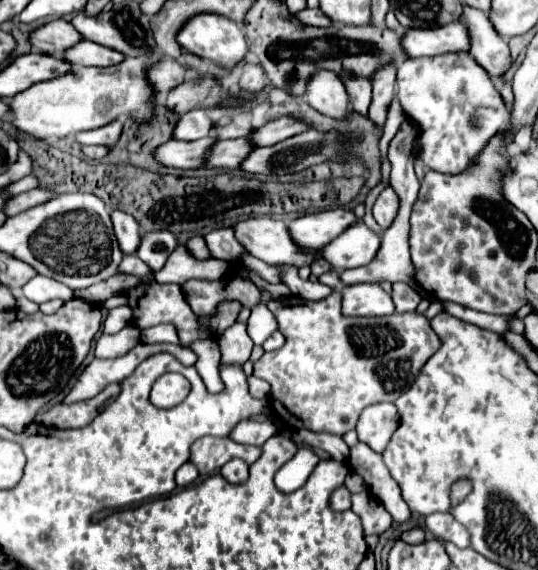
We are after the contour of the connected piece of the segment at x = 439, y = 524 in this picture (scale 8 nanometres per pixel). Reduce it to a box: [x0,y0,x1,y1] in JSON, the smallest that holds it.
[424,513,470,547]

